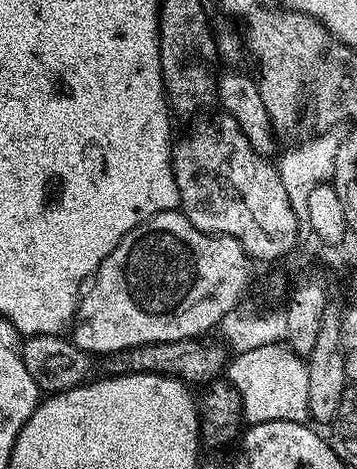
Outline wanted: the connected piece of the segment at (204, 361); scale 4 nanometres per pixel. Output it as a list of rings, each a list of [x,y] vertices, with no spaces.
[[[211,337],[182,339],[172,343],[150,343],[133,347],[129,351],[115,351],[111,355],[102,356],[101,363],[108,376],[136,375],[137,373],[153,373],[154,375],[172,375],[174,379],[182,379],[188,385],[205,385],[215,381],[224,374],[229,363],[229,351],[222,342],[214,343]]]

